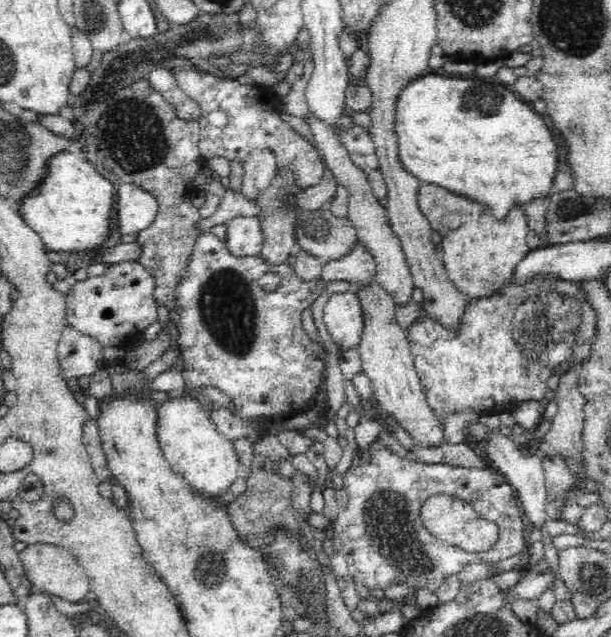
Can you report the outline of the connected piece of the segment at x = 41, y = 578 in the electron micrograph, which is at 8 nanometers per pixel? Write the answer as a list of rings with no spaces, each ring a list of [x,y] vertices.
[[[30,544],[19,554],[20,562],[26,577],[31,581],[34,591],[39,593],[50,593],[59,598],[65,598],[69,602],[84,601],[85,595],[90,591],[90,582],[86,571],[78,564],[78,560],[63,547]]]

